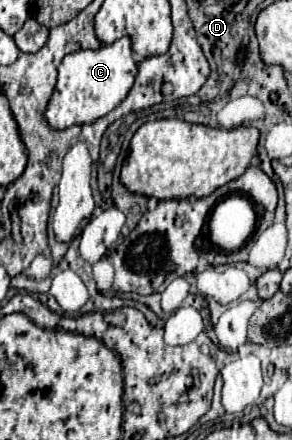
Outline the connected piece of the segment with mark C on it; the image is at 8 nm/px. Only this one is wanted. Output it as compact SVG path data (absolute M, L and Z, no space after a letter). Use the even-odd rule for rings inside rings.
M123 37L113 45L101 45L95 51L77 51L63 59L59 65L57 85L45 107L45 119L51 129L67 129L71 125L93 123L115 109L133 87L137 75L137 63L133 61L131 41Z

